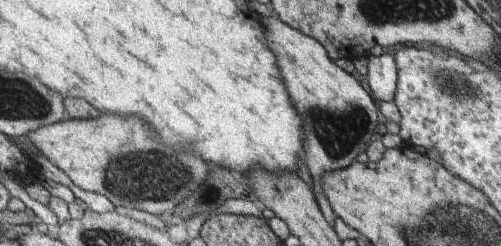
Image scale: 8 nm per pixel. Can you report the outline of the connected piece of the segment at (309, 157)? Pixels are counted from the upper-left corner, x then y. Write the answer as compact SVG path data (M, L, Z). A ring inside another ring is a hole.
M263 17L268 47L276 55L276 65L284 79L284 89L294 101L298 115L304 121L303 160L312 174L313 195L326 222L334 229L333 213L324 189L322 177L336 169L345 169L356 161L376 138L381 116L373 100L362 85L350 74L330 60L326 49L316 40L289 27L279 17Z

